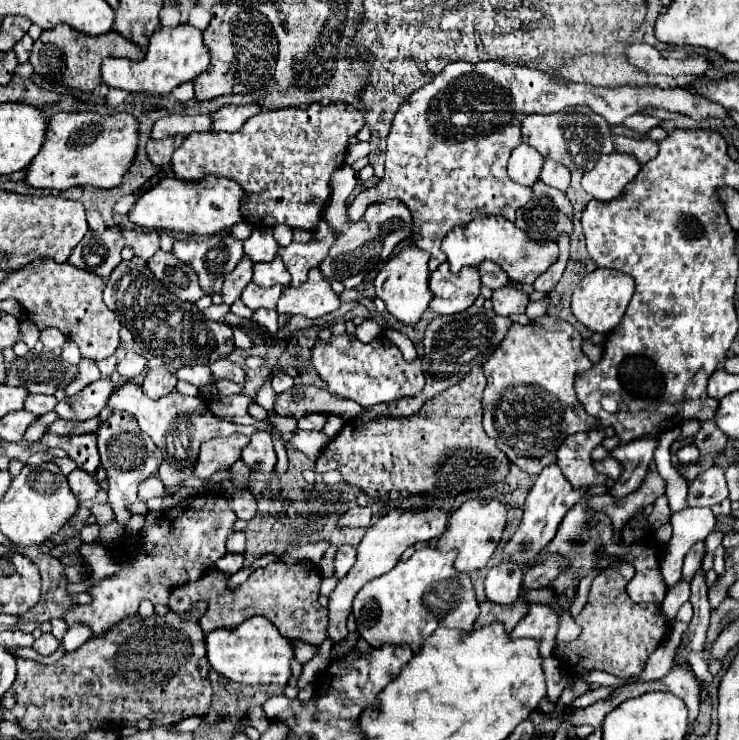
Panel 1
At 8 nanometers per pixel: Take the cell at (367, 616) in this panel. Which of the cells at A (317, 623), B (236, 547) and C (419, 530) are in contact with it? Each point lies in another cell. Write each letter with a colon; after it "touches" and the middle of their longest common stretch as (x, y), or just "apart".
A: apart
B: apart
C: touches (370, 581)

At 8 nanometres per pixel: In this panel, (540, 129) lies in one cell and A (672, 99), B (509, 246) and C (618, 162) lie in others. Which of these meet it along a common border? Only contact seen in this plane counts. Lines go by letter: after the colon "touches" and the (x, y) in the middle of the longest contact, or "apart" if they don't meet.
A: touches (595, 112)
B: apart
C: touches (597, 161)

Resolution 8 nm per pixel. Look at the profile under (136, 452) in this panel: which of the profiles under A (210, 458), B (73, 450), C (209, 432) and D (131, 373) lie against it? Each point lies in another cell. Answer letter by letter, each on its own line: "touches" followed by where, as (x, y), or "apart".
A: apart
B: touches (100, 461)
C: touches (145, 434)
D: apart

